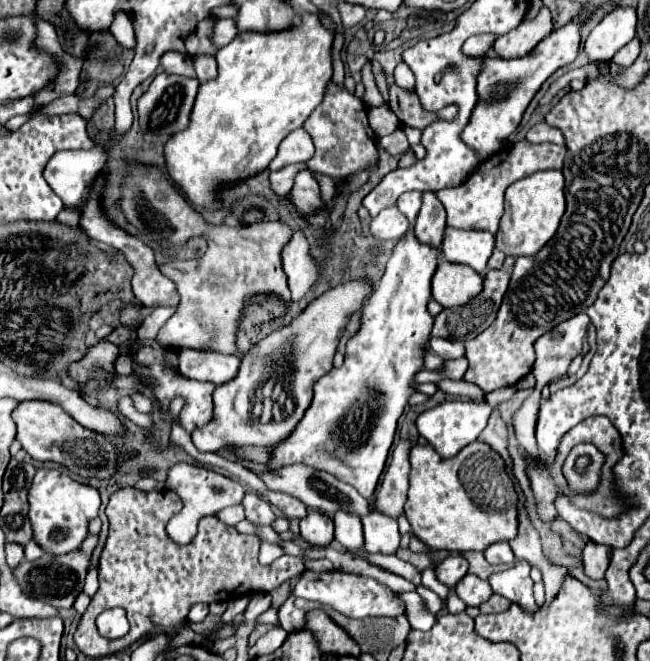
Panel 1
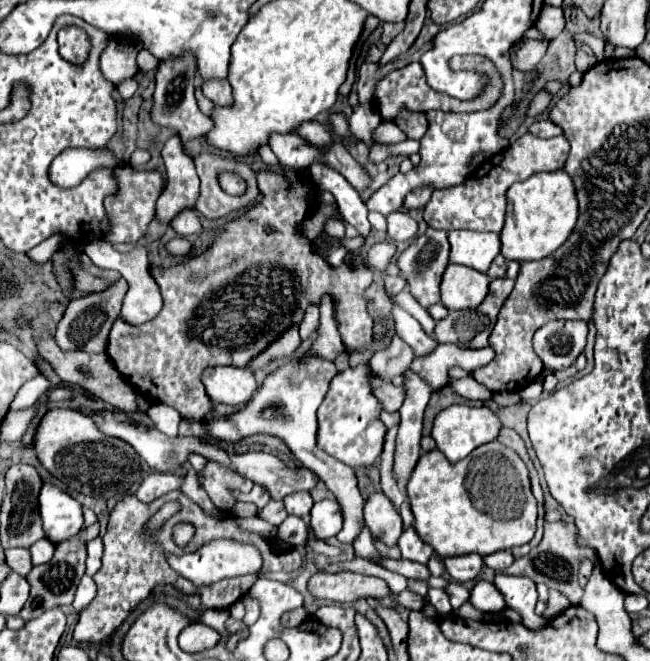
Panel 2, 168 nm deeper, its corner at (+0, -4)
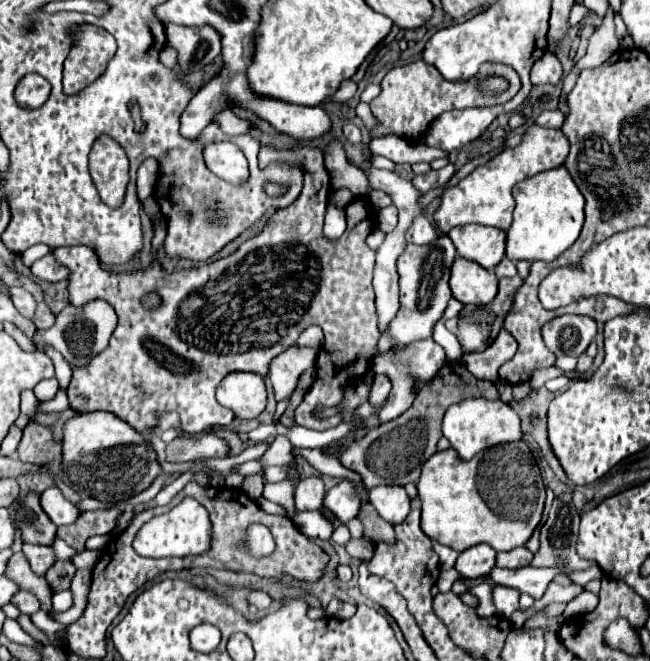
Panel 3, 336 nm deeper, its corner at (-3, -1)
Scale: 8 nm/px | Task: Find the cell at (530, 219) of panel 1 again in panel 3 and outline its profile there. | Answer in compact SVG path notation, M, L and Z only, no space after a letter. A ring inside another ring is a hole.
M563 165L519 181L513 189L513 197L517 207L513 213L513 225L507 231L507 257L511 261L555 261L577 241L583 227L585 201Z

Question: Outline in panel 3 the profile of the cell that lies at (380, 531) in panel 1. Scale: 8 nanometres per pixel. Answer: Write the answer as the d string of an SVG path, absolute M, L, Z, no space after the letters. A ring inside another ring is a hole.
M379 485L371 489L369 501L377 509L377 513L391 525L401 523L411 511L411 497L407 495L405 487L399 485Z

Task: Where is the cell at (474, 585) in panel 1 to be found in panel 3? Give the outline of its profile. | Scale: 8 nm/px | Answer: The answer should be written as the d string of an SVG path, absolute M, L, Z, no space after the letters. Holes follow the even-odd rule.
M495 587L493 589L493 601L495 601L495 607L497 607L497 615L501 617L511 617L513 611L519 609L519 591L511 589L511 587Z

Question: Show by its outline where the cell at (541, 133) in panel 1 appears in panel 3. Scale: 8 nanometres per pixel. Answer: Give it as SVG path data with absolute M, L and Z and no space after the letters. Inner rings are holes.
M555 109L555 111L543 111L543 113L535 119L537 125L541 125L541 127L553 127L553 129L561 129L563 121L565 121L565 115L563 115L559 109Z

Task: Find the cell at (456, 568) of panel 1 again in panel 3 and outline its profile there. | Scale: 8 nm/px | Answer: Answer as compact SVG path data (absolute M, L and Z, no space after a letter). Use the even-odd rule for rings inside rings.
M485 543L469 547L467 551L459 553L455 569L459 573L463 573L463 577L467 577L467 579L485 577L495 567L495 555L497 555L497 551Z

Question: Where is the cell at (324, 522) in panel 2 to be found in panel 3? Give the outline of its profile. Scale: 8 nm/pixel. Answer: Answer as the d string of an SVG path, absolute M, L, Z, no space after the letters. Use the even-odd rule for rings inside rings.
M343 479L333 489L329 489L327 495L325 495L325 507L341 523L347 523L347 521L355 519L359 509L361 509L361 497L359 497L359 491L357 491L355 483Z

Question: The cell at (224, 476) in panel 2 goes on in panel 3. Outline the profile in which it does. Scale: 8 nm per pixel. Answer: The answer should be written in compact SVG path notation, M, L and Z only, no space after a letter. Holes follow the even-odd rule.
M255 475L255 477L245 477L243 481L243 491L251 497L251 499L259 499L263 493L263 477Z

